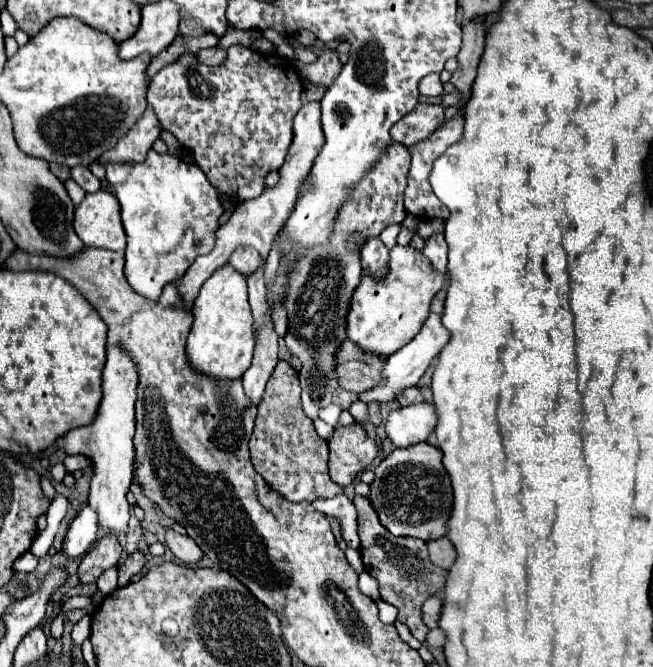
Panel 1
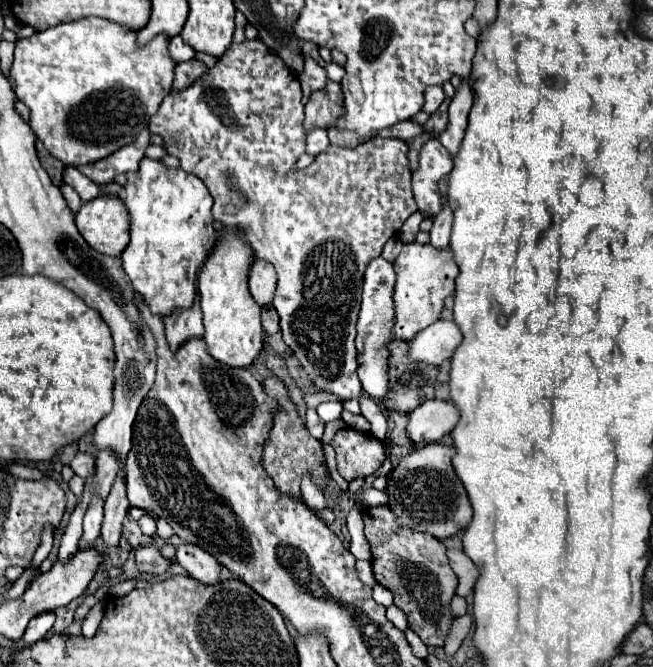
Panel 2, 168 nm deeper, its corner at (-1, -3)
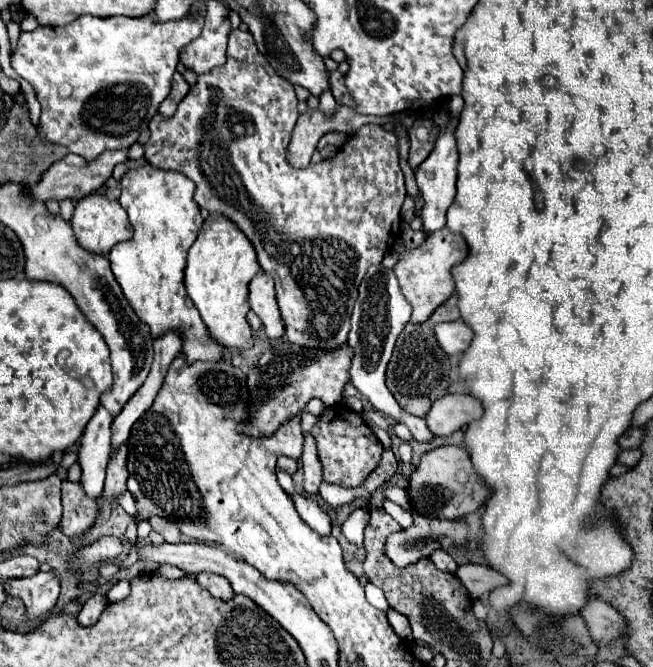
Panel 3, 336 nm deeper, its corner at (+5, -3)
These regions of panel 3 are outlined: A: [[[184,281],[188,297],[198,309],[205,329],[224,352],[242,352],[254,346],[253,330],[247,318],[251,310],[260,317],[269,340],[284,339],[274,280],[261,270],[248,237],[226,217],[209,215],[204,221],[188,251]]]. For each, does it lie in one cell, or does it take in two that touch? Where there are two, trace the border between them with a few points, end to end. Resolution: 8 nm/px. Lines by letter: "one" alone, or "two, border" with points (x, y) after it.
A: two, border (261, 270), (248, 283), (247, 303), (250, 310)

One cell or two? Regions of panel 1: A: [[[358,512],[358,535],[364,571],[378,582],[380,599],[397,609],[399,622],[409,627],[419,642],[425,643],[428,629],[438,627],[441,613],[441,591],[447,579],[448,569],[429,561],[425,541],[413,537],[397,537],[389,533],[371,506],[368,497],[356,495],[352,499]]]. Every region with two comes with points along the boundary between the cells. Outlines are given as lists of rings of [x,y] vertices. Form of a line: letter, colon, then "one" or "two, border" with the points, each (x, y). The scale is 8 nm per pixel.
A: two, border (440, 594), (428, 597), (420, 606), (419, 615), (428, 628)

